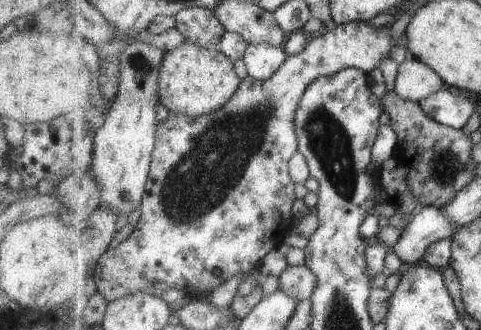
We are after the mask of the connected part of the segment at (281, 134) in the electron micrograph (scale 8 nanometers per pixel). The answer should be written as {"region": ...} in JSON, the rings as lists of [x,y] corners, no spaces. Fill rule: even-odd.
{"region":[[[351,21],[342,25],[336,25],[332,29],[326,30],[325,34],[311,39],[301,53],[287,57],[283,66],[269,78],[269,80],[257,80],[251,76],[242,79],[239,90],[236,95],[223,108],[215,112],[209,112],[203,116],[187,116],[179,112],[169,112],[169,116],[163,122],[160,122],[157,133],[157,142],[152,154],[152,167],[149,172],[149,182],[145,186],[143,202],[141,202],[141,214],[139,222],[136,224],[133,232],[118,246],[105,251],[105,254],[94,261],[92,267],[92,296],[96,302],[96,308],[119,300],[125,296],[131,296],[137,292],[143,292],[150,295],[161,296],[167,290],[183,290],[189,298],[207,298],[208,292],[221,286],[236,274],[249,273],[249,270],[258,267],[260,260],[263,260],[273,248],[282,244],[283,240],[289,234],[293,227],[294,214],[293,206],[295,204],[295,181],[289,170],[291,158],[298,151],[298,136],[296,131],[296,112],[300,107],[301,98],[305,94],[306,88],[317,80],[319,76],[331,75],[345,68],[355,67],[363,72],[379,68],[383,59],[389,58],[389,52],[395,46],[393,34],[391,34],[389,25],[375,27],[365,21]],[[214,269],[220,270],[219,277],[212,274]]]}

